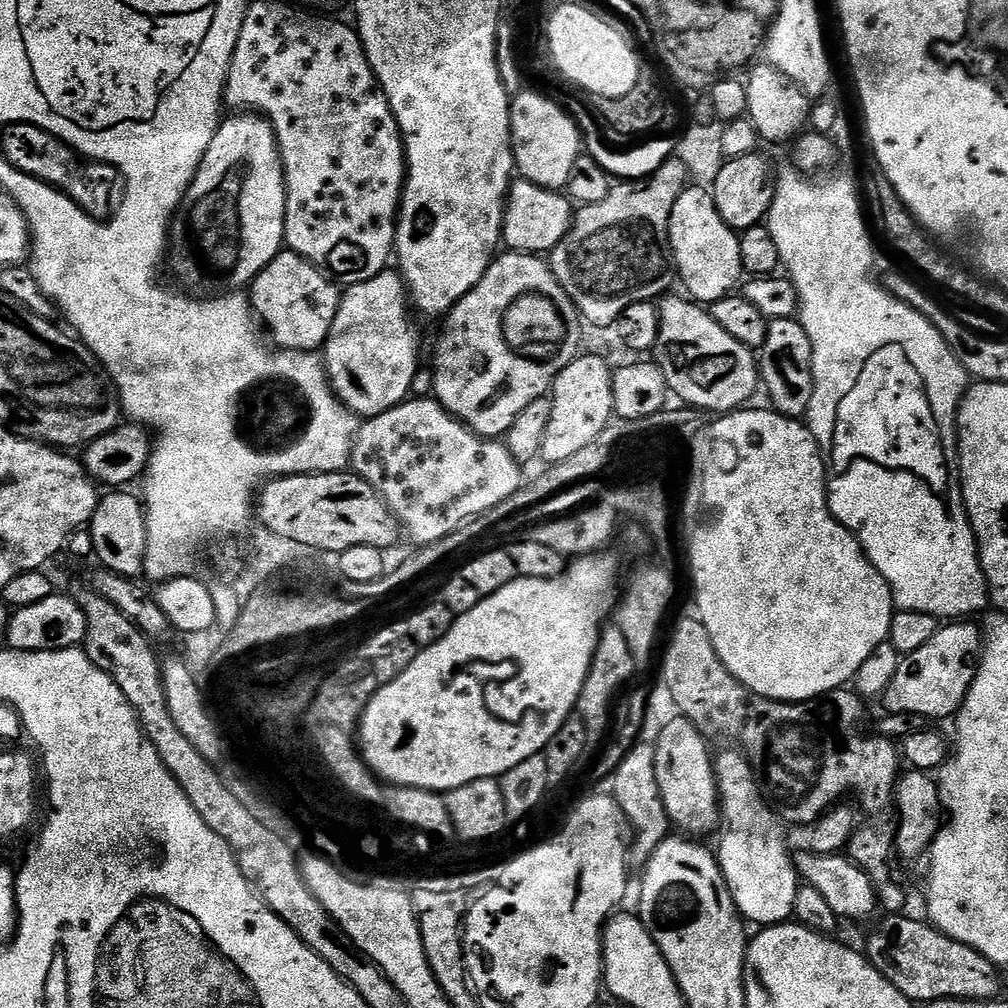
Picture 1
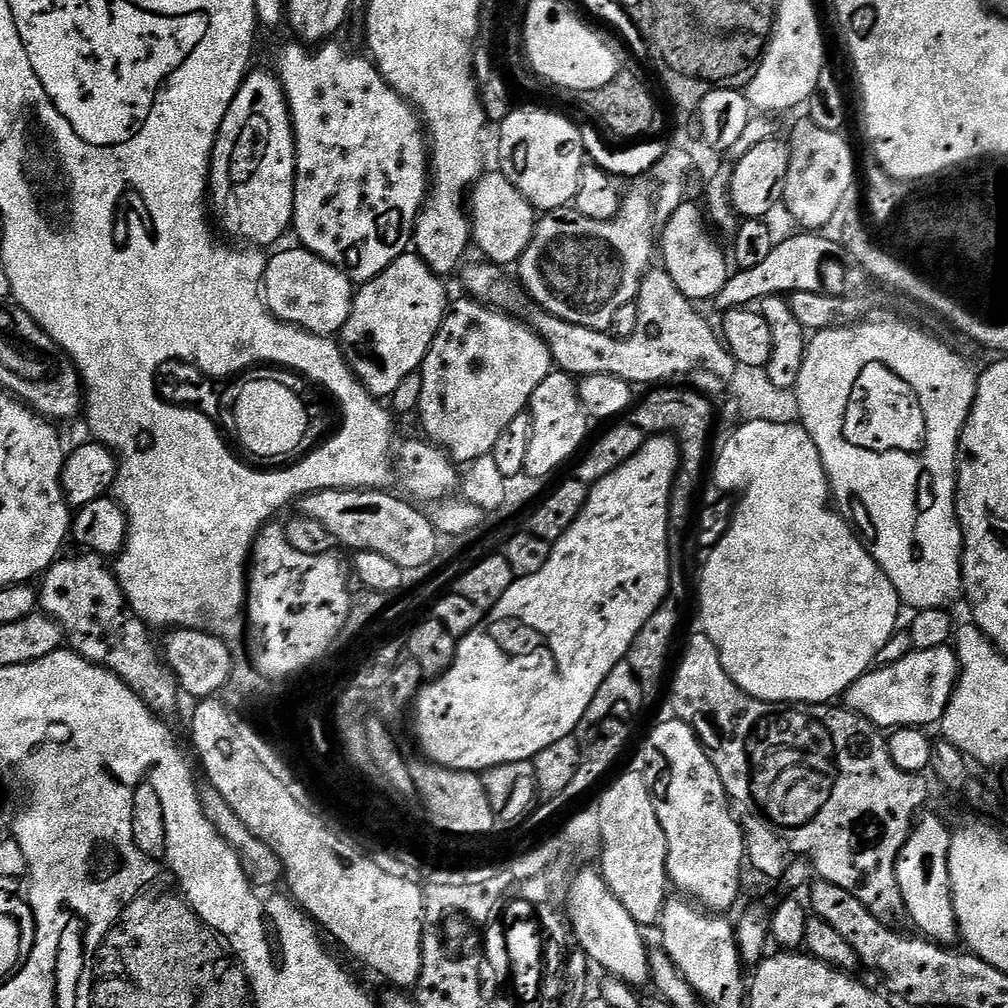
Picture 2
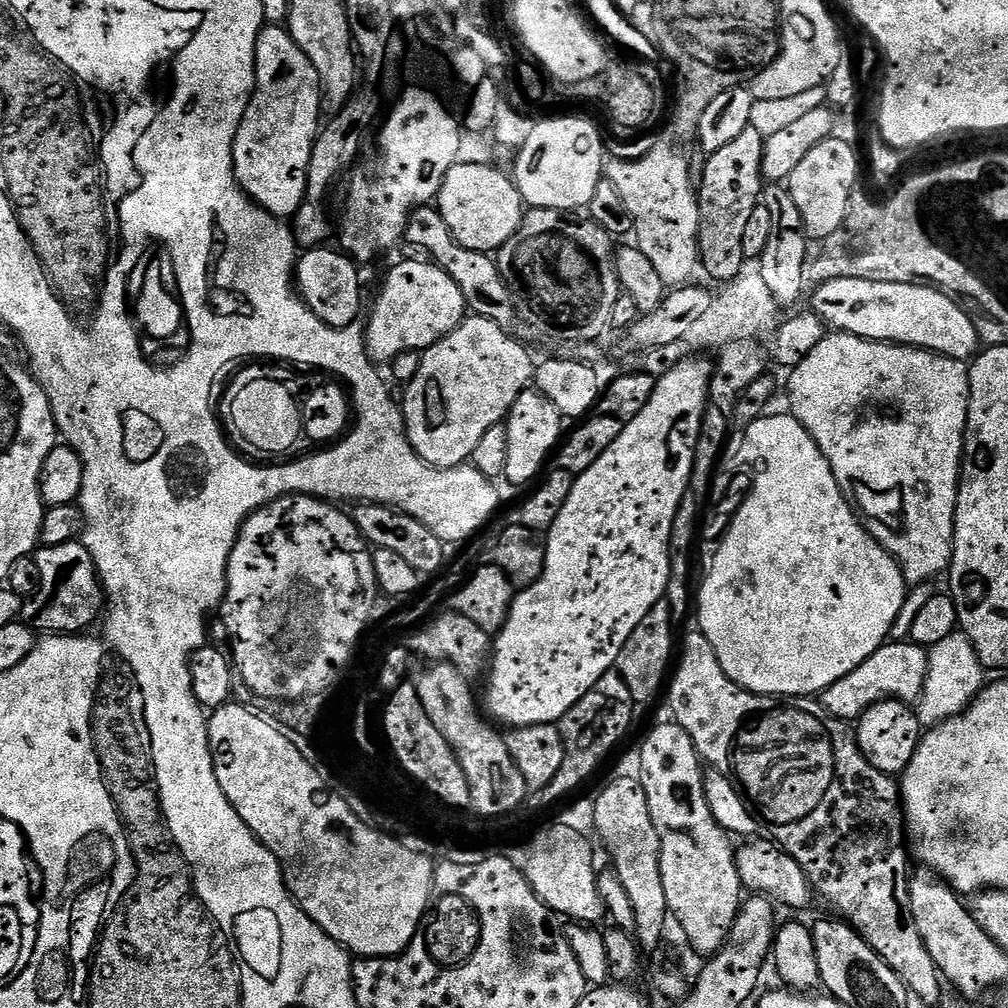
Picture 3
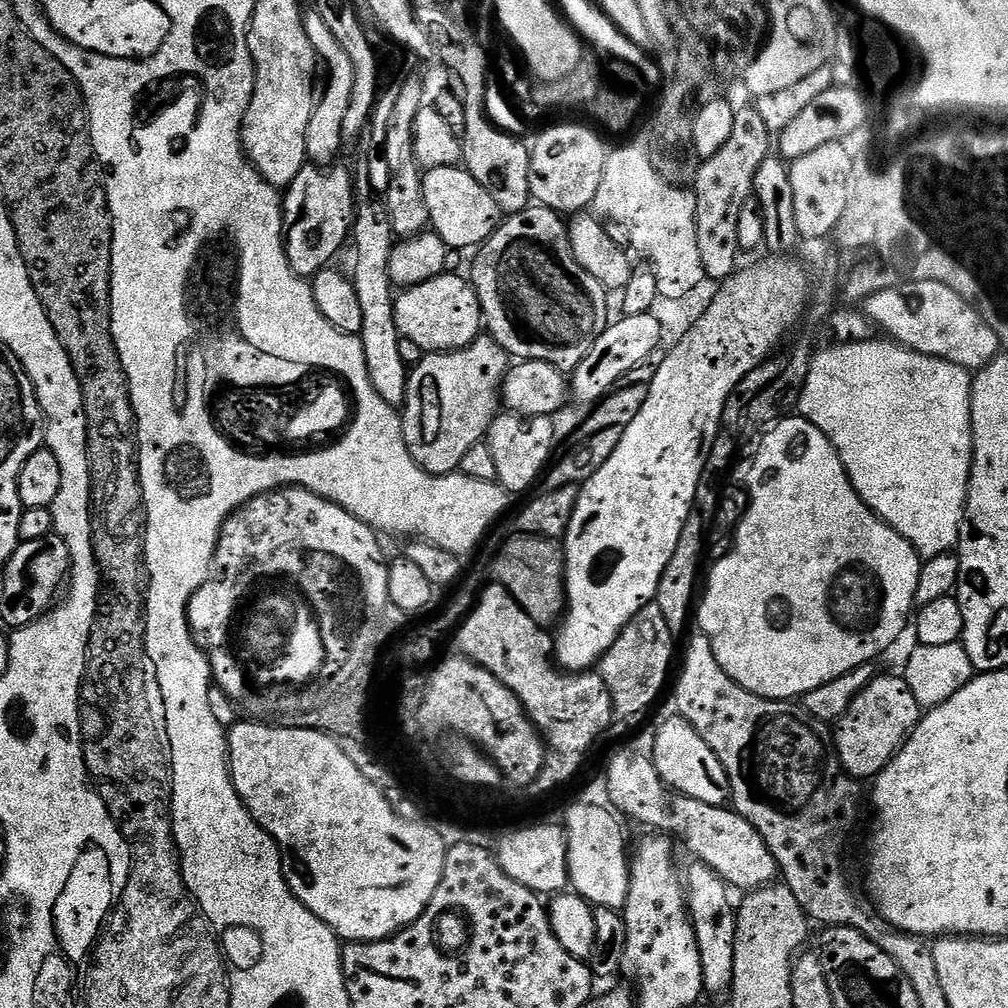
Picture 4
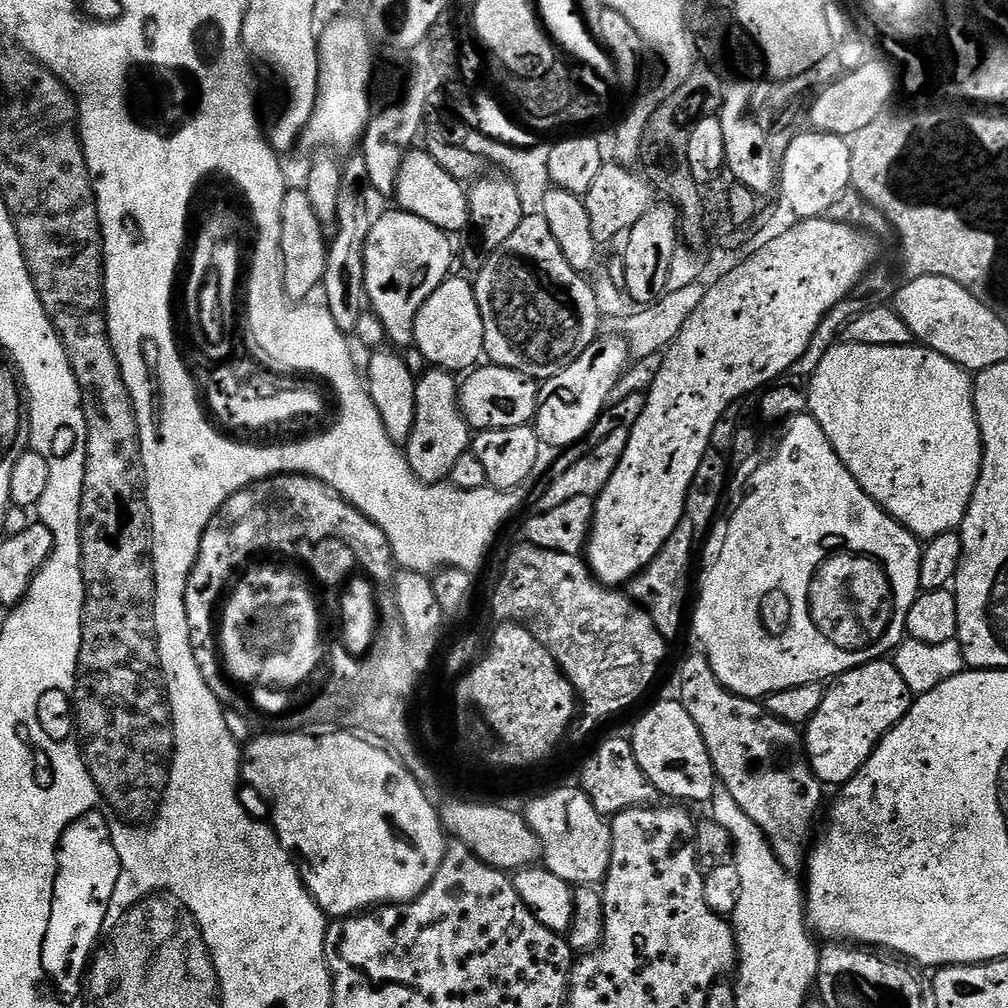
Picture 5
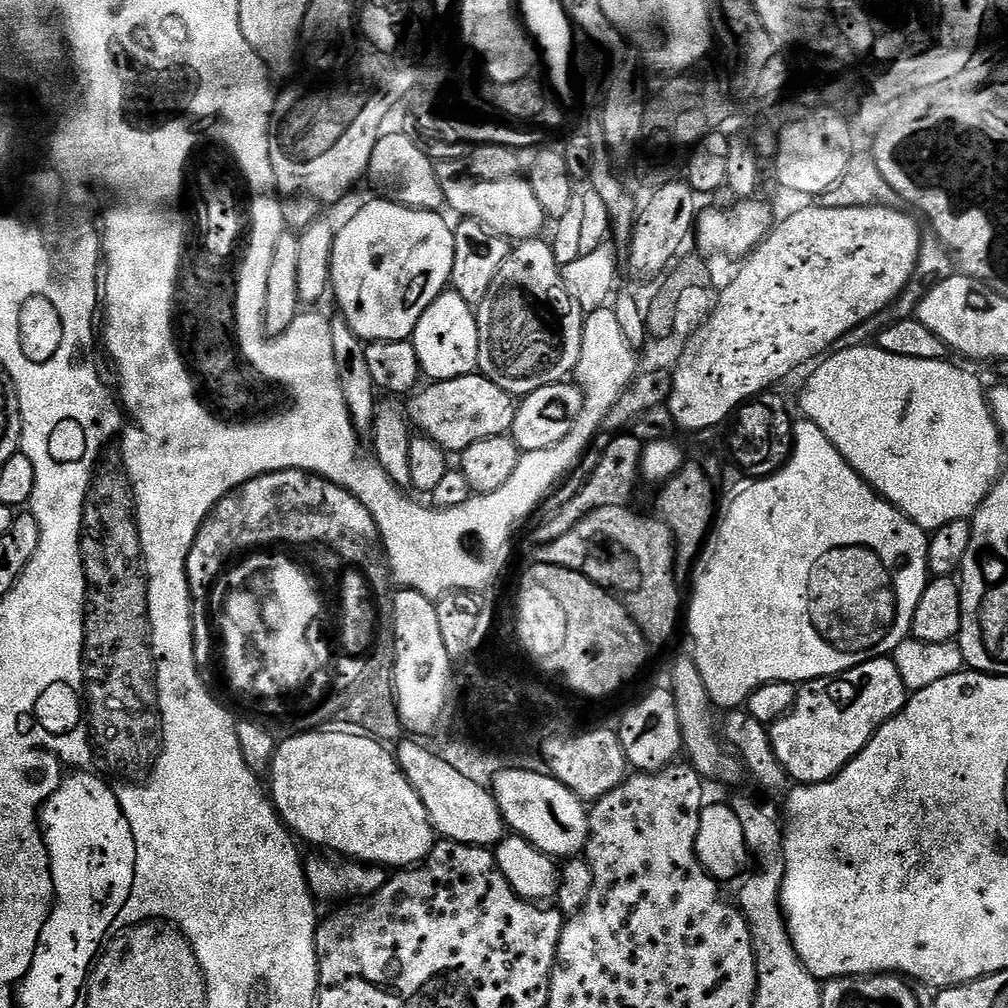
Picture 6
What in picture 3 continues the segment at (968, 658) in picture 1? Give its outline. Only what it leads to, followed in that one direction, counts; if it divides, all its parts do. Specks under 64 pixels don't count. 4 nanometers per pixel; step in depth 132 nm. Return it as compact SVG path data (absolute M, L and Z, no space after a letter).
M885 642L862 666L850 670L846 678L838 678L826 689L819 693L820 705L831 716L845 722L859 721L864 712L883 700L902 700L916 702L924 693L928 677L928 649L921 644L911 642Z

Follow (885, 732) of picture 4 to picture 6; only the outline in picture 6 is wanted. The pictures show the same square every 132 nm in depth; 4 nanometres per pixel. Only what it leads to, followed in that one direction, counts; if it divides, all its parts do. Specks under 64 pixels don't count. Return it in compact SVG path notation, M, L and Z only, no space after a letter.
M888 656L867 660L837 676L823 676L817 680L809 680L797 691L792 709L768 728L772 753L784 767L785 777L789 781L796 780L792 782L797 785L826 782L837 776L866 747L874 733L891 716L897 716L904 709L909 695L895 662Z

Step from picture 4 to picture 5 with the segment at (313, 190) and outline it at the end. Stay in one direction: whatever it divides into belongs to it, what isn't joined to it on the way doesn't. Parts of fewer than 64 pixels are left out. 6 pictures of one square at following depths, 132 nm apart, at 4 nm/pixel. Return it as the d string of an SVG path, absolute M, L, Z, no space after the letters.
M285 191L282 202L282 238L280 253L284 259L284 289L293 302L304 302L309 299L312 291L321 287L326 264L328 262L329 233L326 225L312 205L307 191Z

